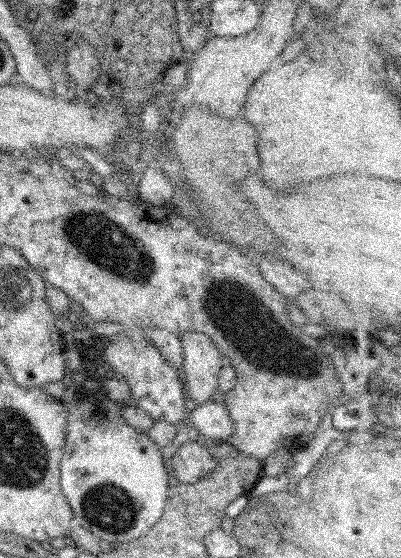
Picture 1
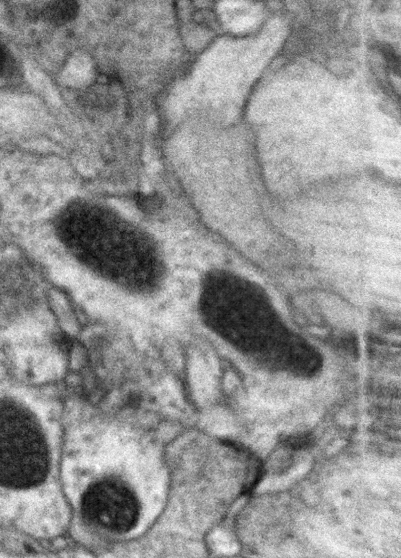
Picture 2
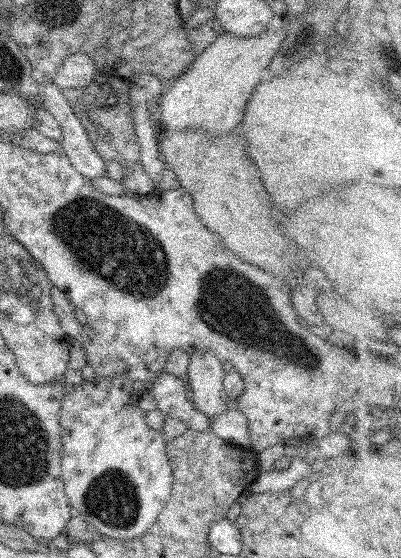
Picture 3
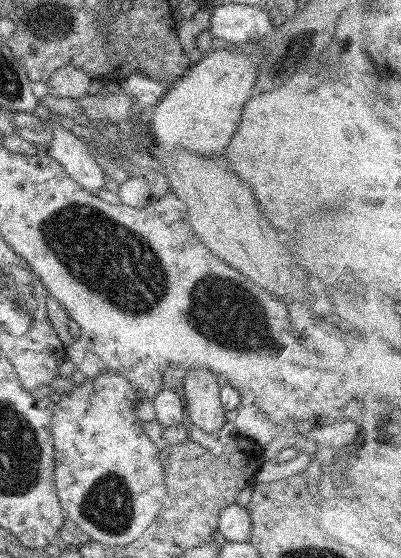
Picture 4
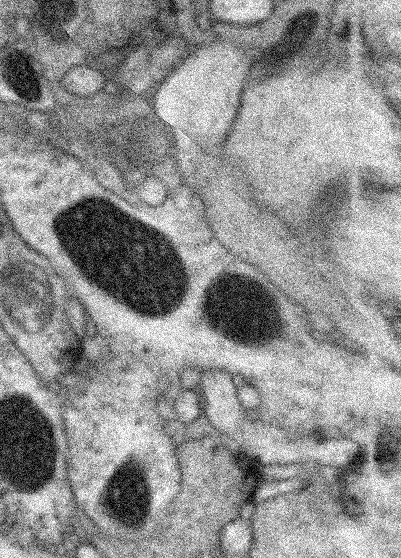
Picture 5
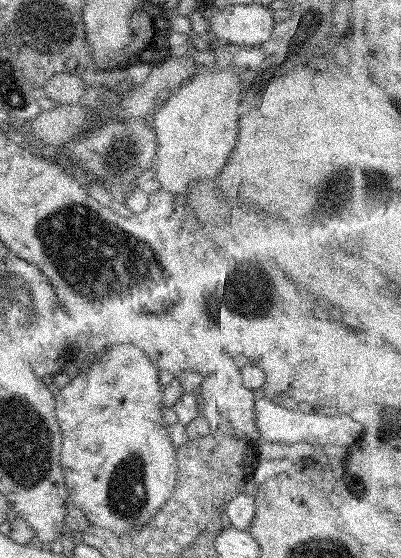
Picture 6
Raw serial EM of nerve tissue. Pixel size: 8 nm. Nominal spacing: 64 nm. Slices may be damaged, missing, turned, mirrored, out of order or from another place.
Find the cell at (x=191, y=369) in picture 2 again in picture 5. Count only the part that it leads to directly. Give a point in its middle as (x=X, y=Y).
(x=225, y=414)

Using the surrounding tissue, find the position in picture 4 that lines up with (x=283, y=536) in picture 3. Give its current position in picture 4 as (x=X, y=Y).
(x=290, y=526)

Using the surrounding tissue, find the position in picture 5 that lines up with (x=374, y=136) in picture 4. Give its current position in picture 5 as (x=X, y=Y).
(x=373, y=119)

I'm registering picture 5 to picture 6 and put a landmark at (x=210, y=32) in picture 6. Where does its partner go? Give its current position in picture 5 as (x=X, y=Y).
(x=212, y=11)

